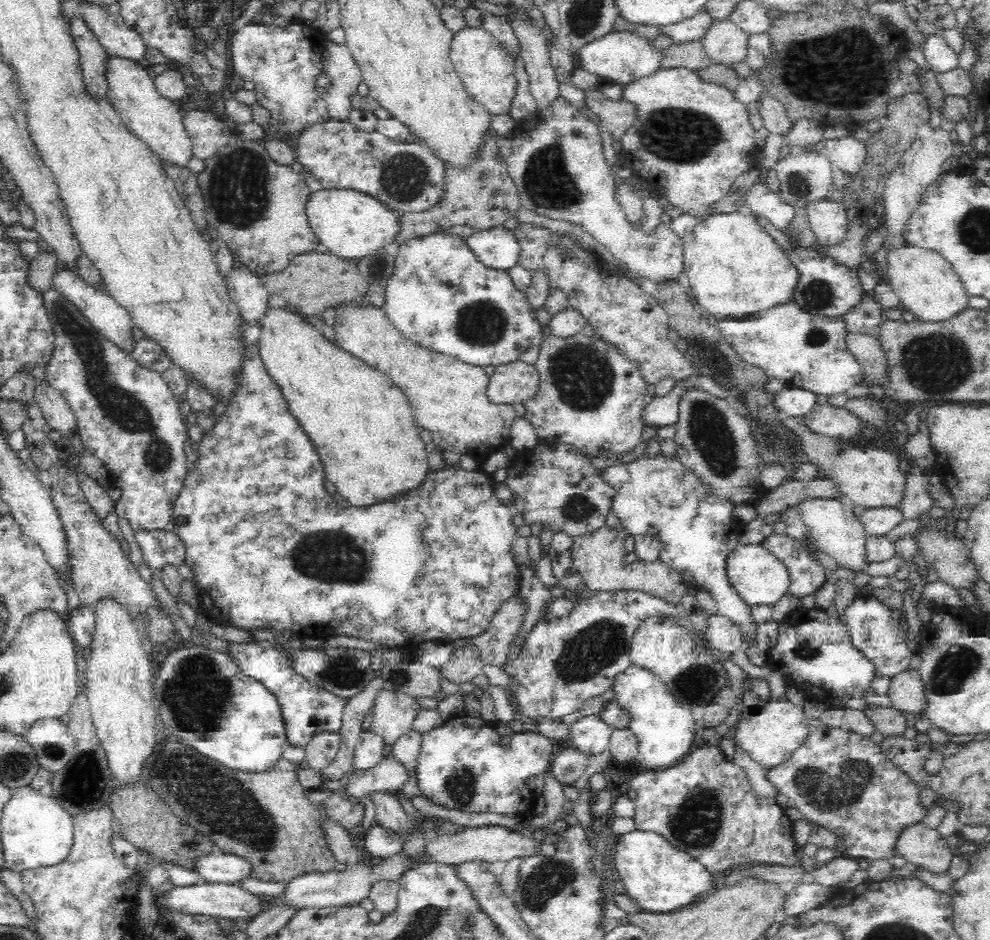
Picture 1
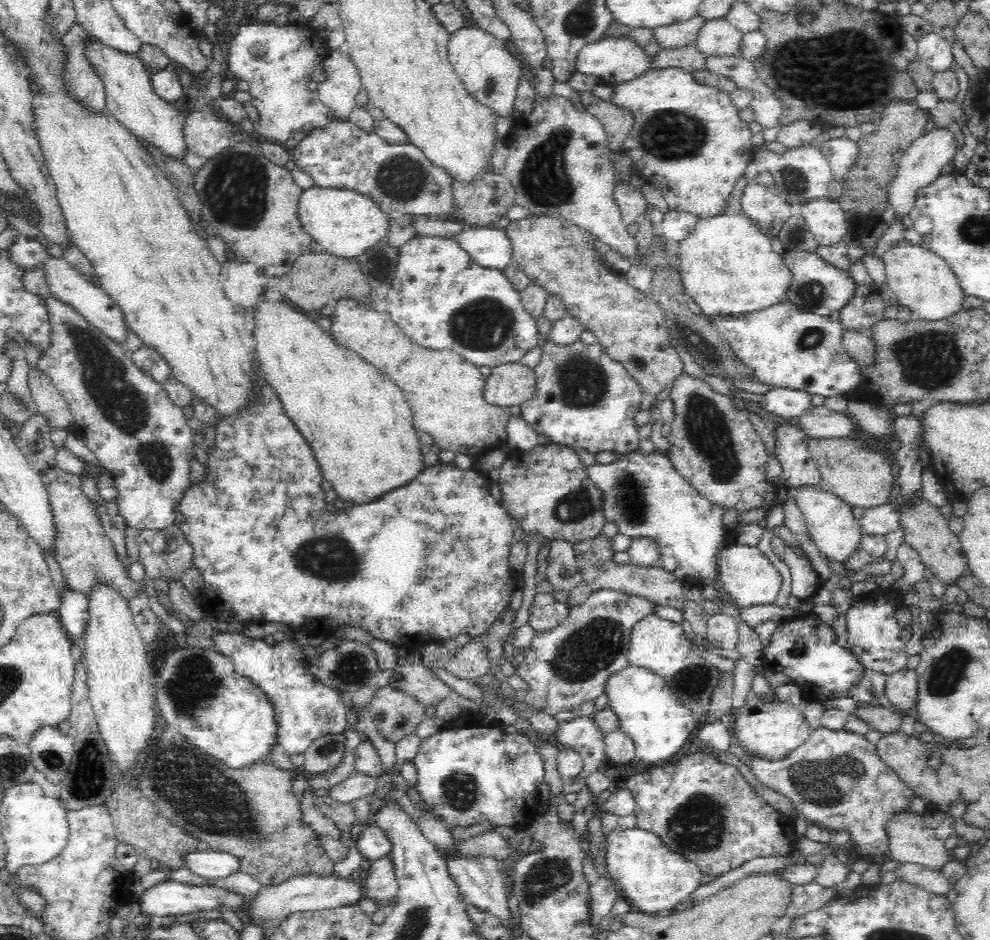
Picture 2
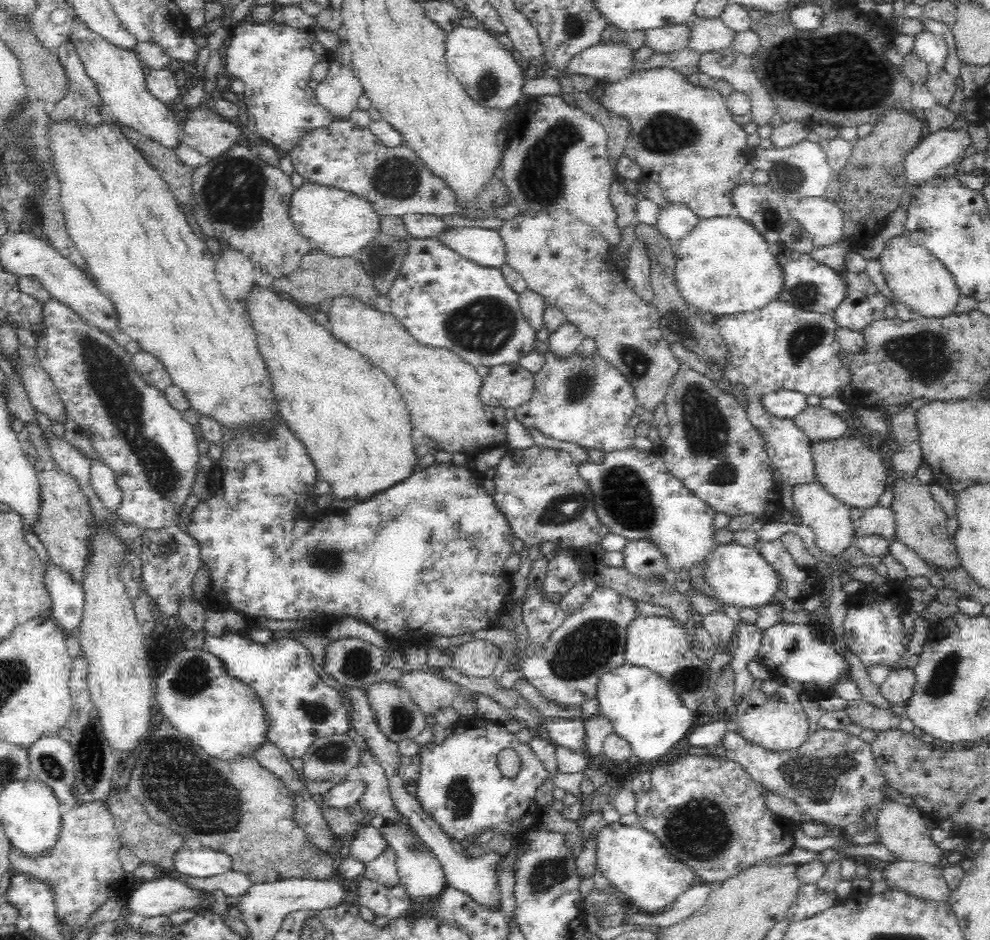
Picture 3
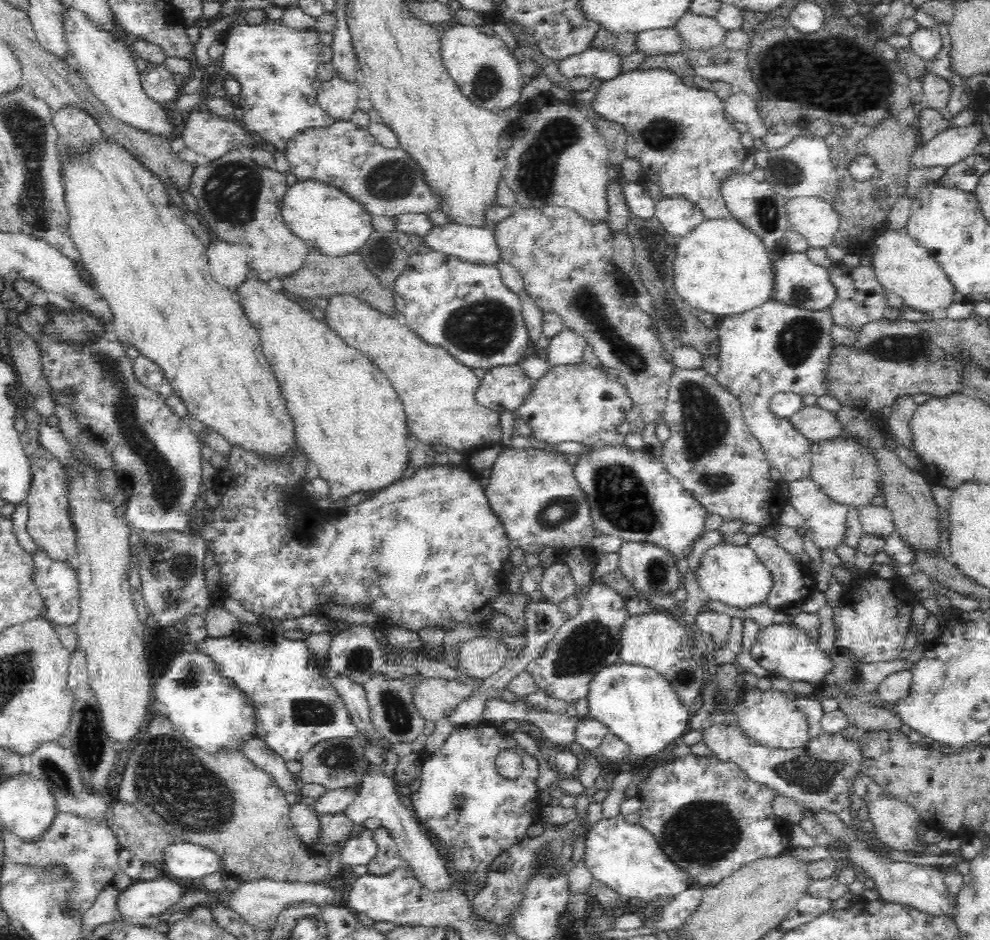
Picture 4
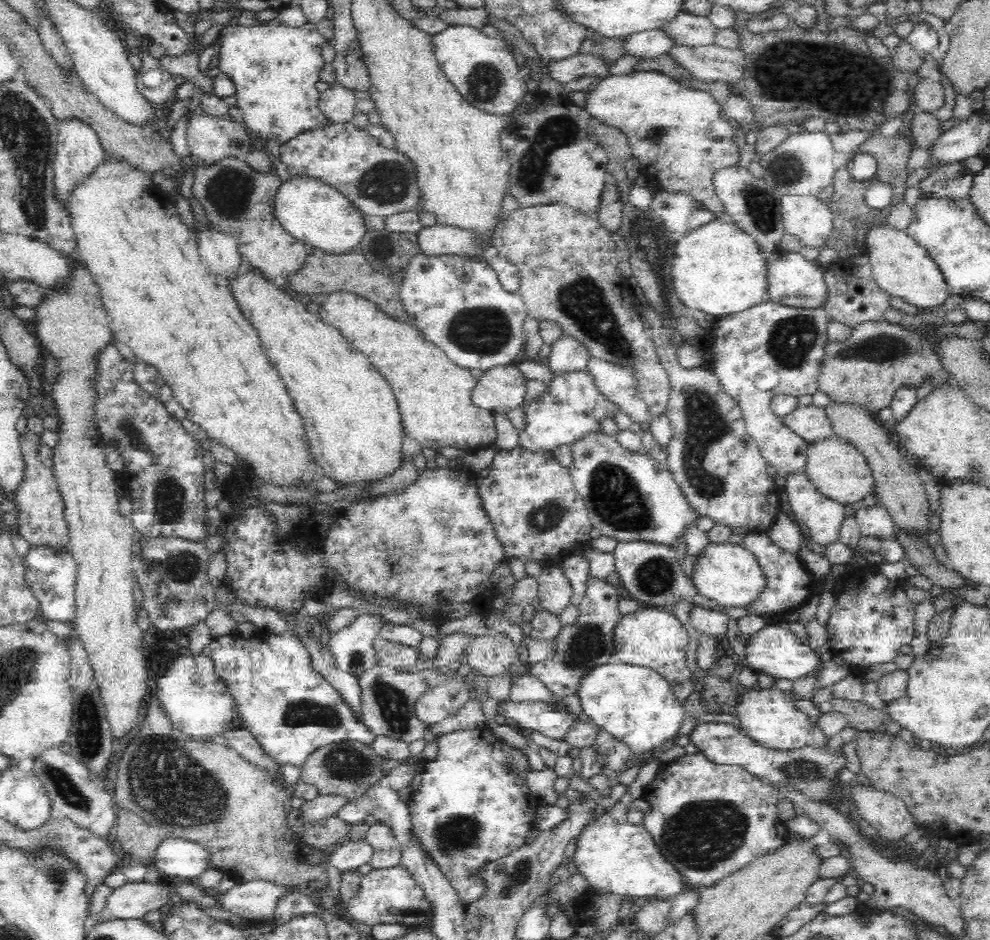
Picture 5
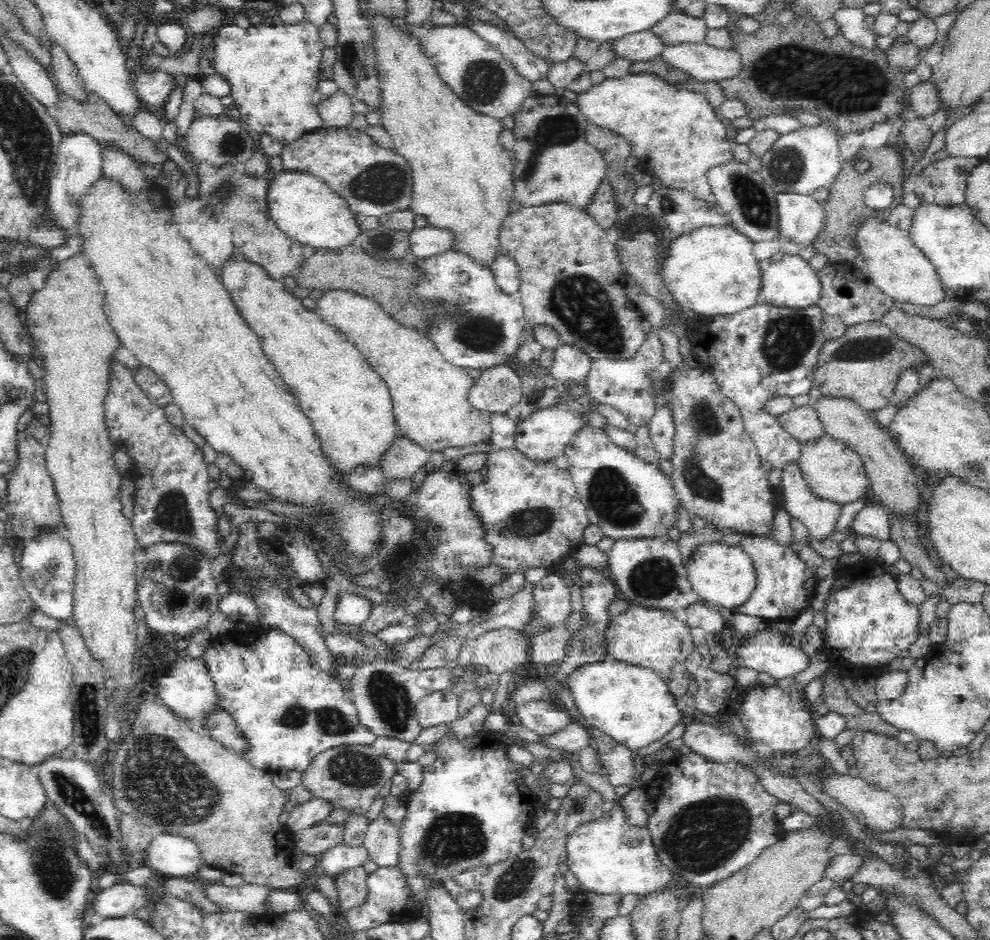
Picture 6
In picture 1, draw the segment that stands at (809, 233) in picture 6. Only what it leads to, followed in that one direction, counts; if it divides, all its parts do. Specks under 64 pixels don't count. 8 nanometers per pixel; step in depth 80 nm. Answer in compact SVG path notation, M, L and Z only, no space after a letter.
M819 200L806 208L807 222L818 244L836 247L848 234L847 207L842 203Z

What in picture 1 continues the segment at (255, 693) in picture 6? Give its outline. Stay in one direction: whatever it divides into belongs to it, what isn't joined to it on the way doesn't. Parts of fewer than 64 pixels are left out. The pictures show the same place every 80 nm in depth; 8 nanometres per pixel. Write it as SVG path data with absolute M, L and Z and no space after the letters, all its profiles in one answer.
M258 640L246 643L228 643L227 651L246 676L260 681L270 692L276 695L284 717L287 742L290 745L305 748L310 737L317 732L339 732L343 708L347 699L334 696L331 692L314 686L303 676L295 674L281 647L274 648L271 642Z

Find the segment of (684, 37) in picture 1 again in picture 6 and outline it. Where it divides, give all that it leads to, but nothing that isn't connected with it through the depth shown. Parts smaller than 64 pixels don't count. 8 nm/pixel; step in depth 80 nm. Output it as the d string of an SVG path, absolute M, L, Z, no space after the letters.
M652 30L636 32L615 41L616 57L628 58L634 62L652 60L660 57L662 50L668 46L663 38Z

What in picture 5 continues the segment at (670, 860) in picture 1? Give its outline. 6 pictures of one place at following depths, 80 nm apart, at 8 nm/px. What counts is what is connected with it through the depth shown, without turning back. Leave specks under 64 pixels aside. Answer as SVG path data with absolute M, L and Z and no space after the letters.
M655 759L640 766L636 780L626 786L626 793L618 802L600 817L588 822L576 837L574 864L590 882L590 891L607 891L622 898L647 898L648 901L666 903L685 890L683 874L668 863L643 824L628 822L625 809L628 803L641 798L644 787L652 782L661 764Z

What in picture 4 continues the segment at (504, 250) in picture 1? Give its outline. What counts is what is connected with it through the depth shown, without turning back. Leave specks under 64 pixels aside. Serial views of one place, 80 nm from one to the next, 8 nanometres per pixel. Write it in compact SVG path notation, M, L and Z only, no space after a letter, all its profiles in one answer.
M456 222L437 225L423 237L423 244L472 264L496 267L501 260L494 228L489 226L468 226Z

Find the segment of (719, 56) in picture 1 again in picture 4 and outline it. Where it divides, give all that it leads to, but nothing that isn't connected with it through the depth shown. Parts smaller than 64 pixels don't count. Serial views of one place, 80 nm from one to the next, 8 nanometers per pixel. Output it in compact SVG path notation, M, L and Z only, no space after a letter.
M691 12L678 20L676 27L683 36L684 50L704 50L723 45L727 31L716 17L696 16Z

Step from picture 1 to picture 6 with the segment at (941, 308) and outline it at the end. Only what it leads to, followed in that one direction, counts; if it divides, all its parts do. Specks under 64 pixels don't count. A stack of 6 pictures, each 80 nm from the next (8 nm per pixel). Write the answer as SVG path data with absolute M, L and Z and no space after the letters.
M872 218L860 226L856 243L864 257L863 273L872 279L884 294L895 299L897 304L909 302L920 306L934 306L945 300L944 288L936 267L924 255L924 251L914 244L909 236L909 230L894 228L887 221Z

